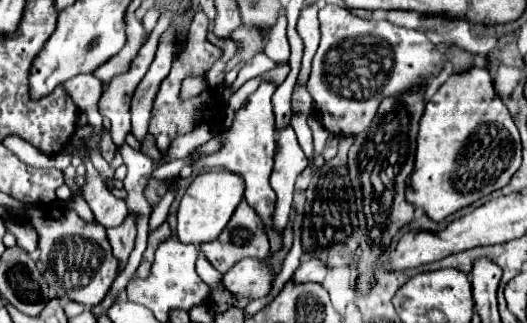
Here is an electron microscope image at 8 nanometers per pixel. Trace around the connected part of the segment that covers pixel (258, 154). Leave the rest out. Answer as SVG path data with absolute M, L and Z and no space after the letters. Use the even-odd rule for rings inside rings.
M260 84L260 88L248 96L248 100L242 104L240 110L236 110L234 114L234 122L226 132L220 132L220 150L212 152L212 154L202 154L196 160L174 160L168 164L162 164L154 170L154 174L150 179L166 180L166 178L176 178L180 174L180 170L186 164L192 164L192 168L206 168L206 166L216 166L216 164L224 164L226 170L232 170L234 174L242 176L244 180L244 190L246 190L246 200L248 204L260 214L260 218L266 222L266 230L270 236L270 254L274 250L278 250L282 246L282 240L276 232L272 232L272 224L270 224L270 214L274 210L274 202L276 202L276 194L270 188L270 174L272 174L272 164L274 164L274 148L276 148L276 138L274 138L274 112L272 112L272 94L274 94L276 86L274 84Z

